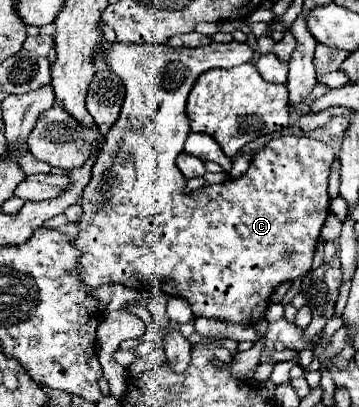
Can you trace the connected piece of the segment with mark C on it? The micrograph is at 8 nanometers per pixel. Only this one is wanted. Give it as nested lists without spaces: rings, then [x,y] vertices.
[[[115,42],[109,44],[103,52],[105,62],[111,66],[111,70],[121,76],[123,84],[125,84],[125,104],[121,108],[121,116],[119,120],[109,128],[99,160],[93,166],[93,176],[91,182],[85,186],[83,190],[83,216],[77,222],[81,232],[75,240],[75,246],[81,250],[81,260],[79,260],[79,276],[85,284],[89,284],[91,288],[99,288],[103,284],[125,284],[129,288],[145,288],[149,282],[155,282],[161,286],[161,290],[165,290],[171,296],[181,296],[185,298],[191,308],[193,314],[199,316],[207,316],[207,318],[219,318],[219,320],[227,320],[227,322],[239,322],[239,324],[257,324],[263,316],[265,310],[269,306],[269,298],[273,294],[273,290],[287,282],[287,280],[297,280],[301,274],[309,272],[311,264],[313,264],[313,254],[315,254],[315,244],[319,240],[321,228],[325,224],[325,218],[329,214],[329,196],[327,196],[327,180],[329,180],[329,168],[335,160],[335,152],[329,144],[307,138],[307,136],[281,136],[271,140],[265,148],[257,150],[253,156],[253,162],[249,166],[249,170],[237,178],[237,180],[227,180],[223,184],[215,184],[215,186],[203,186],[201,190],[193,192],[191,196],[185,194],[185,184],[187,180],[183,178],[183,174],[179,172],[175,158],[181,154],[181,148],[189,136],[189,118],[185,112],[185,104],[187,104],[187,96],[195,84],[195,80],[211,70],[211,68],[233,68],[245,62],[253,60],[253,48],[249,44],[241,44],[241,42],[229,42],[229,44],[209,44],[203,48],[169,48],[163,44],[123,44],[123,42]]]

